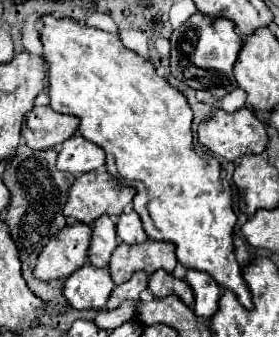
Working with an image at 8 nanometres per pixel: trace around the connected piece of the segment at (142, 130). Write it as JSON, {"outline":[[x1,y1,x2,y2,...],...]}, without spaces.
{"outline":[[45,16,43,22,45,26,41,32,41,42,43,58,49,62,51,108,61,114,79,116,81,136,91,140,93,144,99,144,105,150,107,172,137,190,133,206,145,226,147,236,151,240,165,240,175,244,177,260,185,268,189,268,185,280,195,292,195,314,211,320,219,310,221,288,235,292,243,308,251,310,251,292,243,280,243,270,235,258,233,246,233,228,237,224,237,216,233,212,233,190,231,186,223,186,219,162,205,160,193,150,193,112,185,96,165,78,159,78,149,62,127,50,115,34,89,26,79,26,71,18,55,20,51,16]]}

